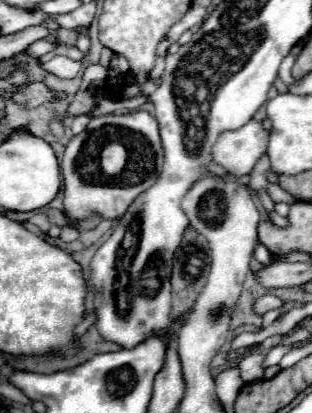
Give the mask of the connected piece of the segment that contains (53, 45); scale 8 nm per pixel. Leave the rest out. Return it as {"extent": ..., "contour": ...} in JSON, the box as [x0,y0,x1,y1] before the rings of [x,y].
{"extent":[27,40,59,58],"contour":[[[37,40],[37,42],[33,42],[27,50],[29,50],[35,58],[43,58],[45,54],[55,52],[57,48],[59,48],[59,42],[53,42],[53,40]]]}

